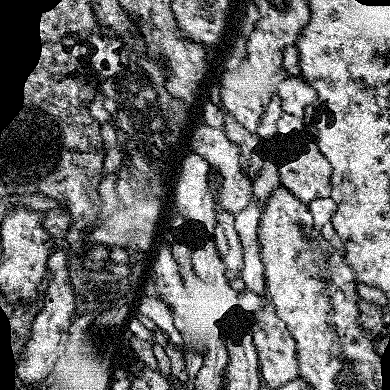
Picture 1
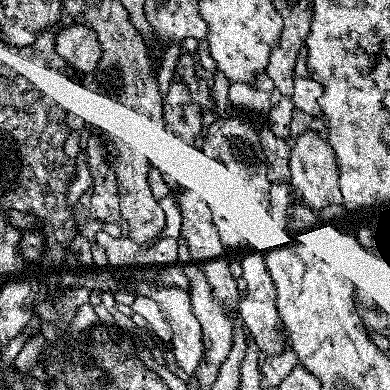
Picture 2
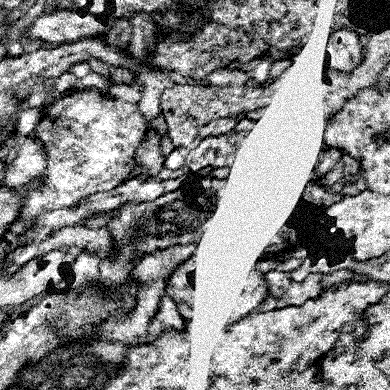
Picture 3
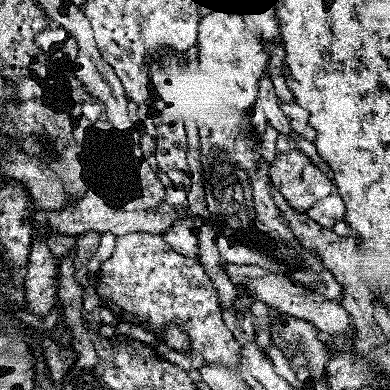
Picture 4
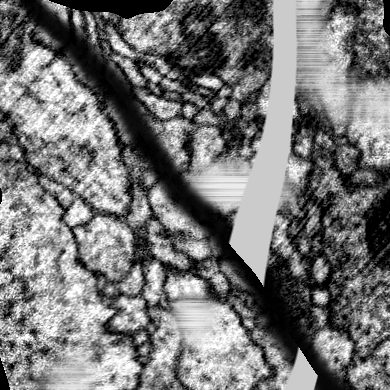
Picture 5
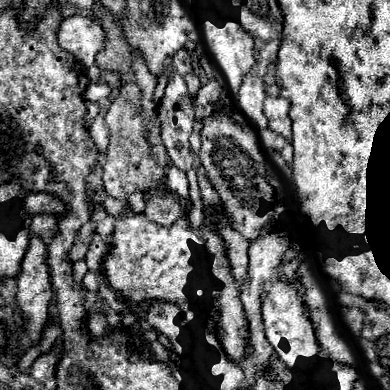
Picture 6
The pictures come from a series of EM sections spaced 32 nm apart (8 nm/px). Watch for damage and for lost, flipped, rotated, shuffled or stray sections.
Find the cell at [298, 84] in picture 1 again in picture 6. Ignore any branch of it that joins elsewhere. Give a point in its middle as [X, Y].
[277, 110]

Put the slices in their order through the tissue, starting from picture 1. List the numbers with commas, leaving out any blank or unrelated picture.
1, 5, 2, 6, 3, 4

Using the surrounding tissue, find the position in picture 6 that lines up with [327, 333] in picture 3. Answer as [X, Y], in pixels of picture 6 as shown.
[322, 96]

